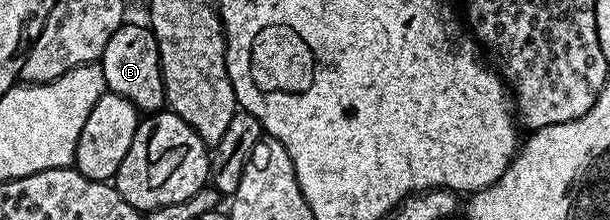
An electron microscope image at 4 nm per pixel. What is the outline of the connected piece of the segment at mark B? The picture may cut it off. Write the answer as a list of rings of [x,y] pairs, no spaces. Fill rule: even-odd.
[[[122,23],[115,31],[115,35],[111,35],[111,39],[107,39],[107,47],[103,47],[103,55],[99,64],[103,71],[106,90],[115,95],[123,95],[142,114],[160,113],[166,108],[166,103],[163,75],[161,74],[161,64],[159,63],[159,43],[155,43],[155,35],[148,24],[129,24]]]

